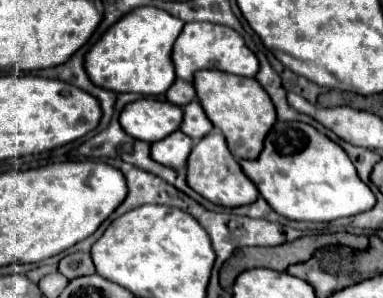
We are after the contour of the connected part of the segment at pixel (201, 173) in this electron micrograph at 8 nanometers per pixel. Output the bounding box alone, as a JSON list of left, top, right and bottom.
[186,129,258,207]

